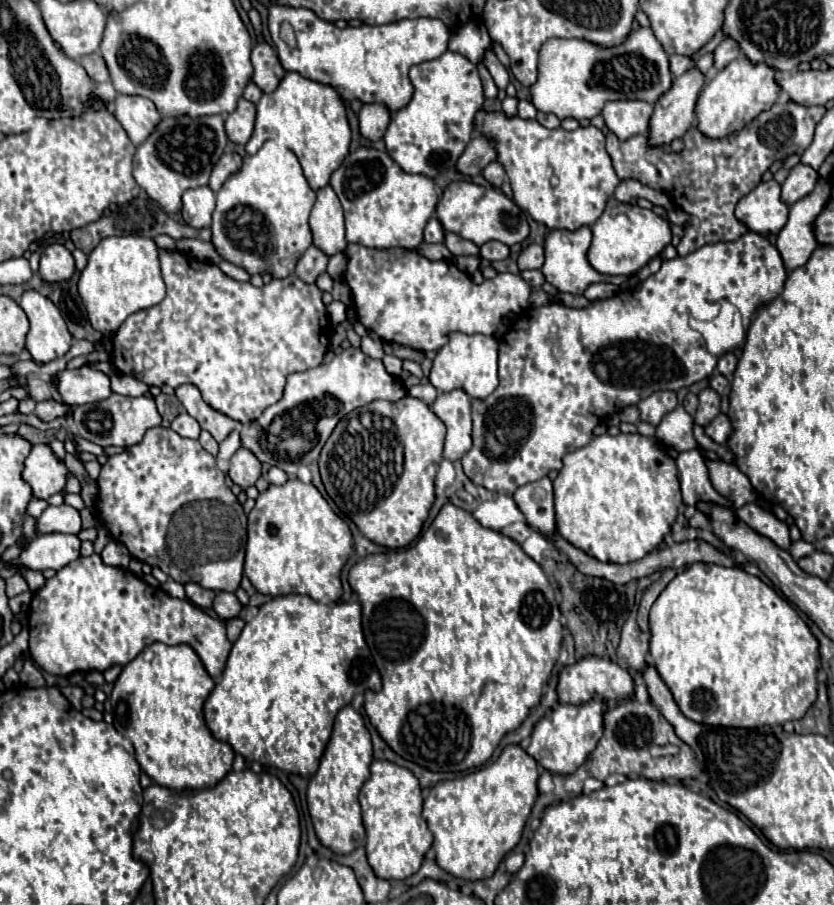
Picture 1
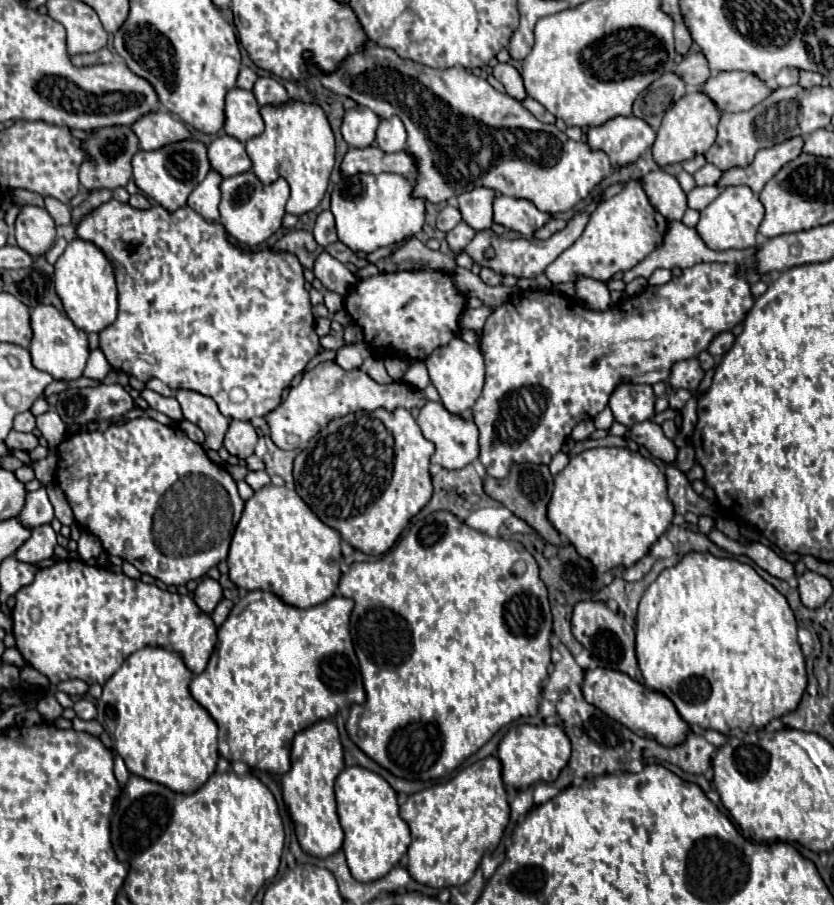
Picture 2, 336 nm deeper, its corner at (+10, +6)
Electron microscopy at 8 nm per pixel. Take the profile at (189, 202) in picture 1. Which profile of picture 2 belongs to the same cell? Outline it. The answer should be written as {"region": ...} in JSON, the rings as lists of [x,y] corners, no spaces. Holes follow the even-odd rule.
{"region":[[[210,170],[208,176],[204,178],[204,182],[200,182],[188,196],[188,206],[192,210],[196,210],[196,214],[200,214],[208,222],[218,220],[218,204],[220,204],[220,188],[218,186],[220,186],[220,182],[222,182],[220,174]]]}

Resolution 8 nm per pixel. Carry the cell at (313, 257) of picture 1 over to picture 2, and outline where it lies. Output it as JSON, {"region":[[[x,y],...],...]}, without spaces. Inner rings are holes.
{"region":[[[324,210],[318,214],[312,236],[314,236],[316,244],[320,244],[320,246],[328,246],[328,244],[334,244],[338,240],[336,228],[334,228],[334,216],[330,210]]]}

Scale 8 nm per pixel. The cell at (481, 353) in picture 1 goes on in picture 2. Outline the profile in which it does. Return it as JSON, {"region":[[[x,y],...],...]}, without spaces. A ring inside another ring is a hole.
{"region":[[[452,338],[452,342],[448,342],[448,346],[440,346],[436,348],[426,360],[424,360],[430,380],[436,386],[440,400],[444,404],[444,408],[452,414],[462,414],[466,410],[470,410],[474,406],[474,402],[478,400],[482,386],[484,386],[484,360],[480,354],[478,346],[466,344],[462,338]]]}

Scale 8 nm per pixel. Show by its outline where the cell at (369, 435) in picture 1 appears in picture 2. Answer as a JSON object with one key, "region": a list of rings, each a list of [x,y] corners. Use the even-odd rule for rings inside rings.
{"region":[[[378,408],[374,412],[352,412],[332,420],[308,442],[304,450],[300,450],[294,460],[296,492],[312,508],[312,512],[328,526],[334,526],[334,530],[338,530],[348,544],[352,544],[356,550],[362,550],[364,554],[380,556],[396,544],[410,518],[428,504],[432,496],[432,482],[428,472],[432,454],[432,442],[424,438],[420,426],[408,410],[396,408],[394,412],[388,412]]]}

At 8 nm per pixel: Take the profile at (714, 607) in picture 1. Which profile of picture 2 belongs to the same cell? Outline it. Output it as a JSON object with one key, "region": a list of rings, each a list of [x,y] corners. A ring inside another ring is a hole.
{"region":[[[690,552],[682,560],[678,560],[678,564],[674,564],[672,568],[662,570],[660,576],[644,592],[638,606],[638,618],[636,618],[636,656],[638,656],[640,672],[646,680],[646,686],[650,690],[662,692],[678,708],[678,714],[684,718],[684,722],[688,722],[692,726],[700,726],[704,730],[718,730],[718,732],[726,734],[734,728],[740,728],[740,730],[748,730],[750,726],[762,728],[770,720],[796,710],[796,706],[804,694],[804,688],[807,686],[804,654],[796,640],[796,630],[798,630],[798,624],[796,624],[796,618],[794,618],[786,598],[772,584],[768,584],[764,578],[760,578],[752,566],[738,562],[734,558],[716,558],[710,552]]]}

